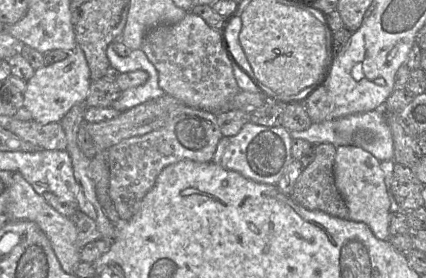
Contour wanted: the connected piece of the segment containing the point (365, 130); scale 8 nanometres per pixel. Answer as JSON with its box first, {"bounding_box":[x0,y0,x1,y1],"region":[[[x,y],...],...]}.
{"bounding_box":[290,108,401,213],"region":[[[383,108],[329,119],[320,123],[312,123],[308,129],[291,131],[290,134],[292,139],[304,139],[312,145],[319,145],[321,143],[331,143],[336,147],[354,145],[371,153],[380,161],[381,169],[384,172],[384,182],[390,200],[390,212],[396,213],[401,211],[392,192],[392,179],[395,166],[395,162],[393,161],[394,145],[392,132],[386,122]]]}

